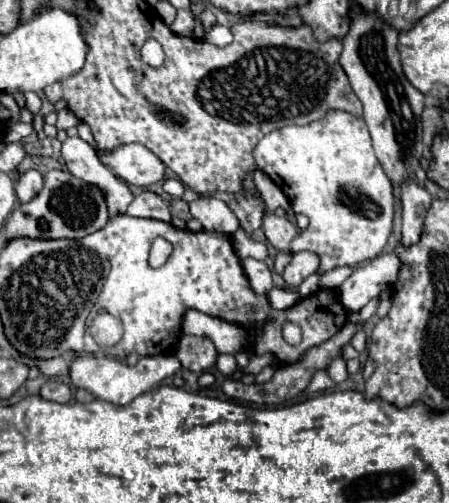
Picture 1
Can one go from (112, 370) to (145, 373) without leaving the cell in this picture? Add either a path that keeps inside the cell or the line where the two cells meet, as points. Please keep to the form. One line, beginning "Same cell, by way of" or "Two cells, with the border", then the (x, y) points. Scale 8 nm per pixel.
Same cell, by way of (129, 373)

